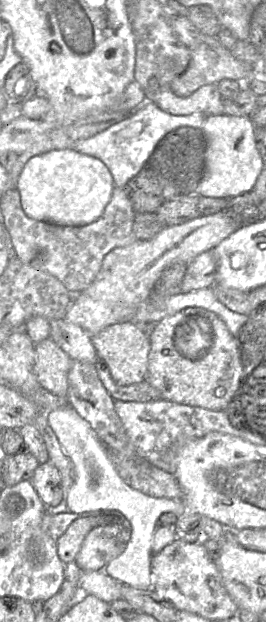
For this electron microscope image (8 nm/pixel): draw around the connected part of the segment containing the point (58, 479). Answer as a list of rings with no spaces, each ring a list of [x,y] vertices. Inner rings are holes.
[[[50,461],[37,467],[32,477],[32,484],[46,507],[56,507],[62,501],[62,477]]]

